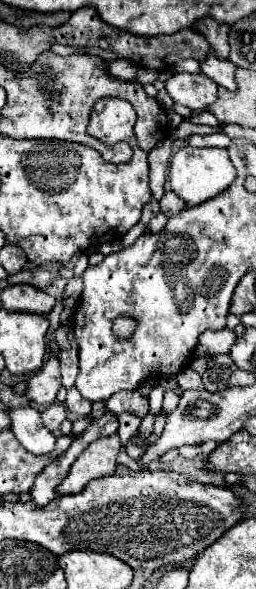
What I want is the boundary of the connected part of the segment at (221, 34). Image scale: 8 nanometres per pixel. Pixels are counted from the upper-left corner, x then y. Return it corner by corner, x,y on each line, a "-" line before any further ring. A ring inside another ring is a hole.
202,18
196,26
194,26
200,34
206,36
206,40
210,42
214,54
222,60
228,58
230,54
230,42
228,42
228,32
230,28
226,24
220,24
216,22
214,18

